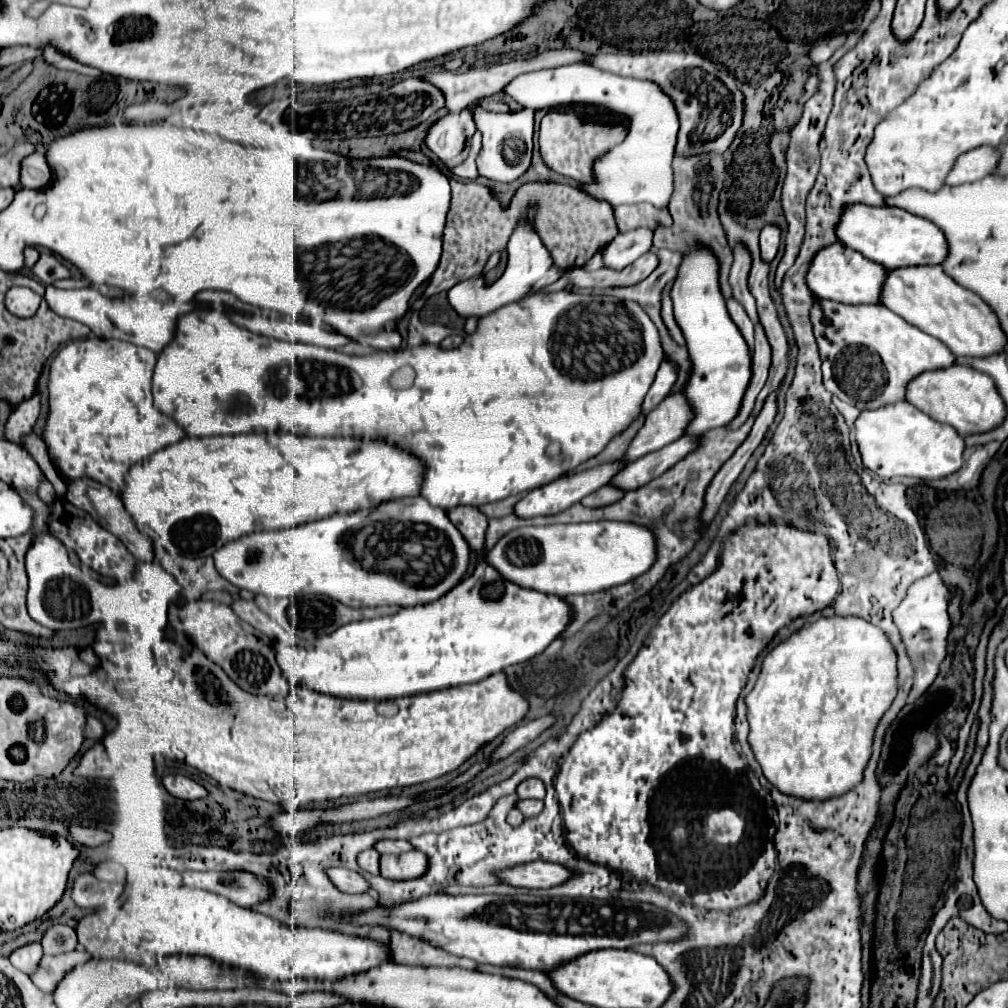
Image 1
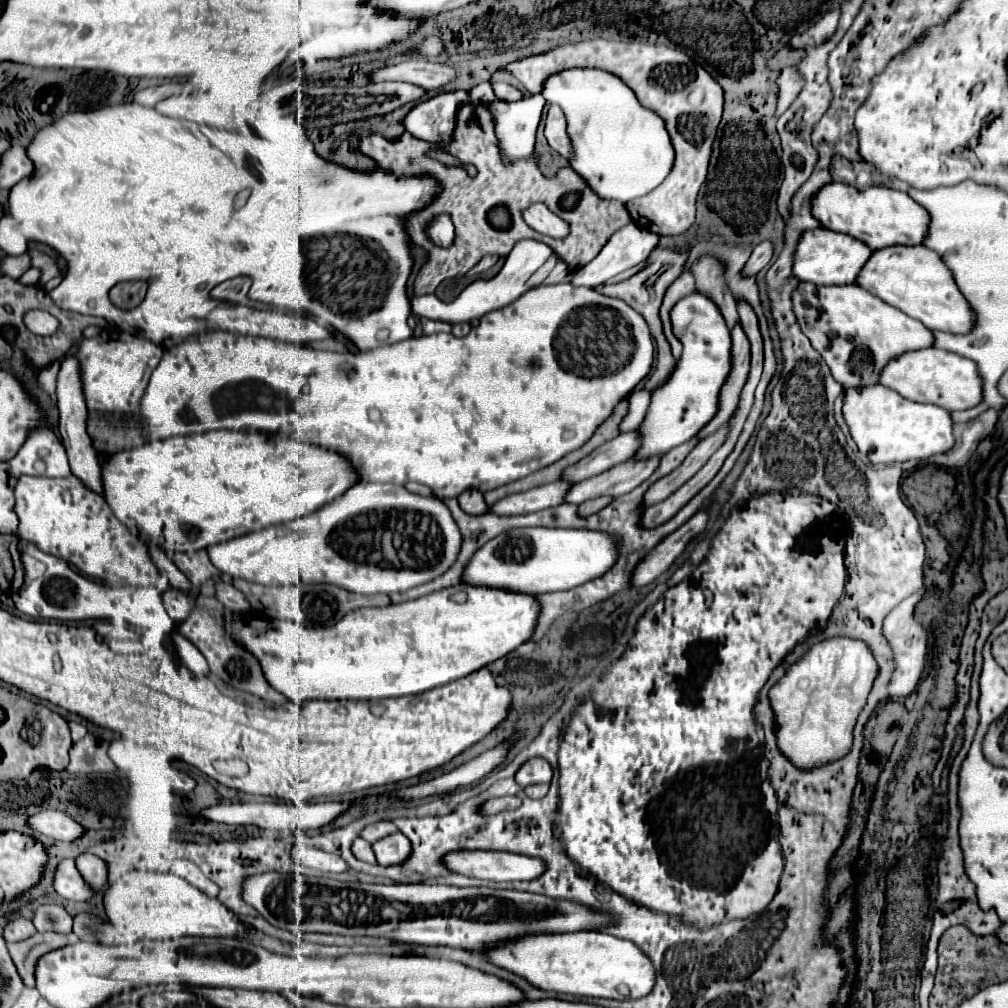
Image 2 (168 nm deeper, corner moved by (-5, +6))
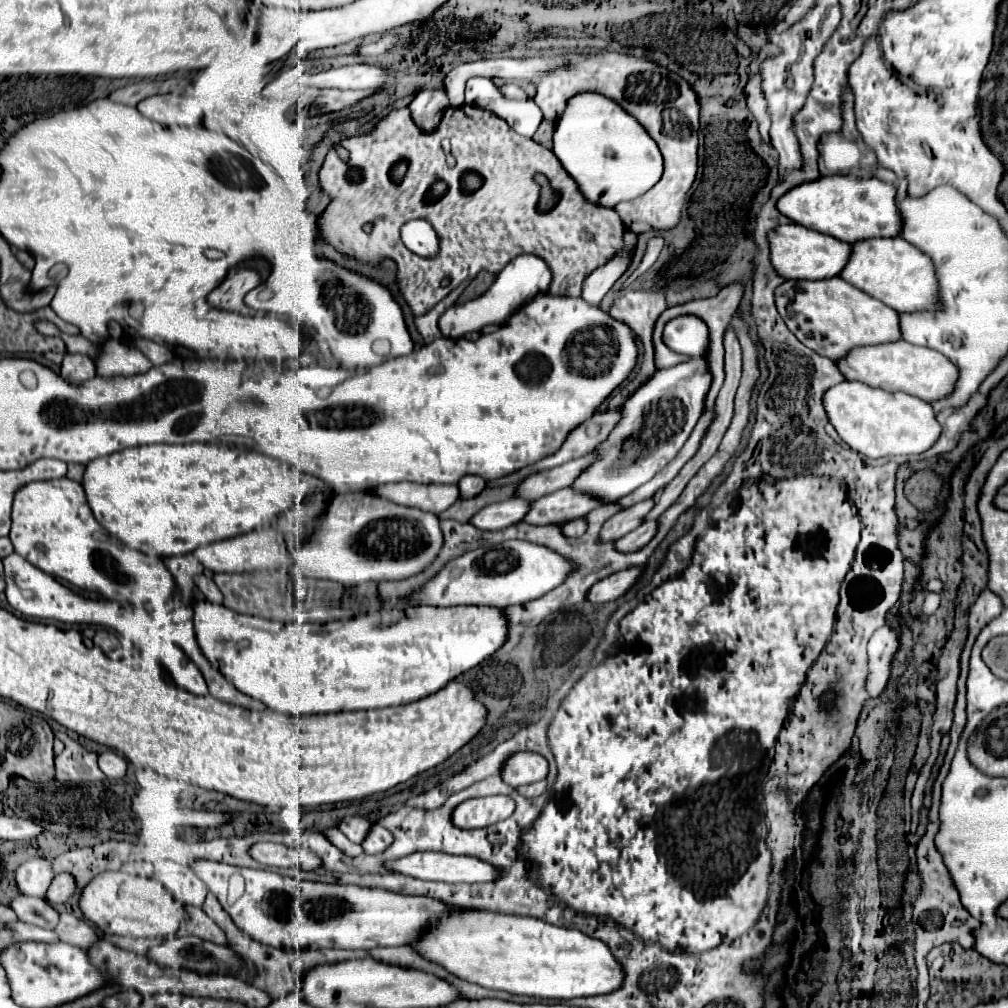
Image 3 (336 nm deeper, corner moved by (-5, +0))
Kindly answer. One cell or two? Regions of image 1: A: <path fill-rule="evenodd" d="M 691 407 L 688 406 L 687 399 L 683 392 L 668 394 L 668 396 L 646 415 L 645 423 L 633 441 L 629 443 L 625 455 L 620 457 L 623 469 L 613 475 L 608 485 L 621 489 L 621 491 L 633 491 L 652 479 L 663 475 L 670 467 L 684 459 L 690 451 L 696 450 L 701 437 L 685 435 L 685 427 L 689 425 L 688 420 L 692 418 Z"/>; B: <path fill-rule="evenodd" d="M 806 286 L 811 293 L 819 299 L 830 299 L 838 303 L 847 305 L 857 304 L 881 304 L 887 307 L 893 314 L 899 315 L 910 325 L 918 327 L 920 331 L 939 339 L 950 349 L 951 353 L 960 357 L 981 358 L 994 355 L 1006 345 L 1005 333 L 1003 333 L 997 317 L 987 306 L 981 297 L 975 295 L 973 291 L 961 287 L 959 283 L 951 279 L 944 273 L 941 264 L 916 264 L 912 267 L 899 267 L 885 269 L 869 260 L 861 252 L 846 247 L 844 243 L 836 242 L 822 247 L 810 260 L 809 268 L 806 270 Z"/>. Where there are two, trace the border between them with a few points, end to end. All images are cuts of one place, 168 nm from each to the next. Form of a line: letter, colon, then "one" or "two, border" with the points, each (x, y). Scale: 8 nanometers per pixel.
A: two, border (684, 434), (653, 450), (623, 466)
B: two, border (888, 270), (881, 282), (881, 288), (877, 295), (878, 303)

